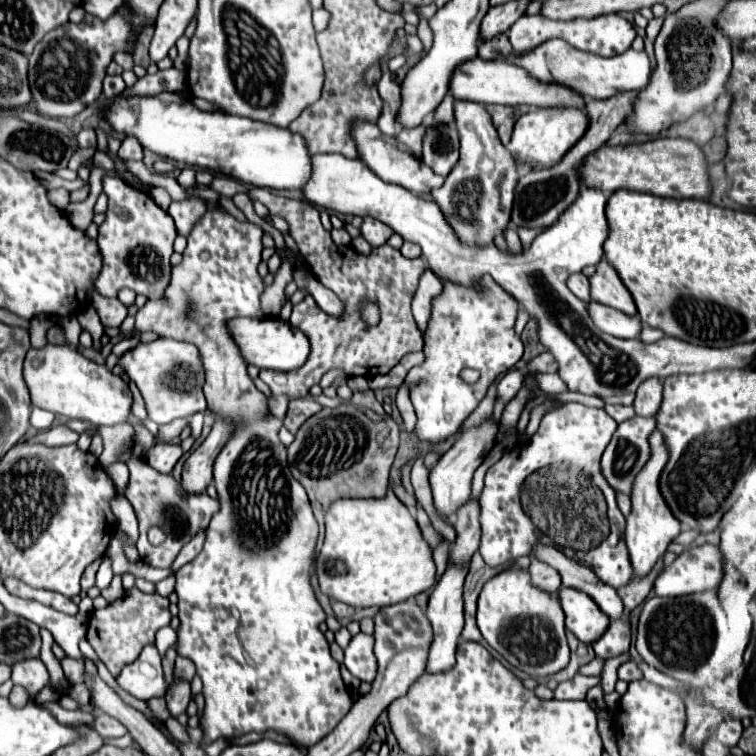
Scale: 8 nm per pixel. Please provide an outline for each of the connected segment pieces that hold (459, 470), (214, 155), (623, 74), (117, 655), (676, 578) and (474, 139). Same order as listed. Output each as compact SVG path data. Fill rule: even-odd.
M487 418L479 428L467 430L461 434L461 438L439 458L439 462L431 468L429 472L429 484L431 484L431 492L433 492L433 506L437 516L443 522L449 522L451 518L455 518L457 510L469 500L471 494L471 478L473 472L477 470L477 466L483 462L485 454L493 448L495 444L495 436L497 436L499 426L491 422L491 418Z
M163 92L149 98L115 98L105 116L117 134L139 138L143 148L175 162L197 164L245 184L301 192L313 174L309 146L301 134L225 112L201 112L191 100Z
M549 40L537 46L535 50L531 50L529 54L523 54L523 56L515 54L513 62L529 70L529 74L539 78L541 82L561 82L565 86L571 86L579 94L595 100L607 100L619 92L637 92L647 86L653 72L647 52L635 52L633 48L629 48L621 56L603 58L603 56L593 56L589 52L577 50L569 46L565 40Z
M125 590L125 596L121 600L115 600L107 604L103 610L95 610L93 616L89 618L89 628L87 628L87 640L99 654L101 662L107 664L107 670L117 676L123 666L131 664L137 660L141 654L143 646L149 642L155 642L155 632L161 626L167 626L171 622L171 612L169 612L169 600L161 600L159 594L143 594L141 590Z
M711 544L695 546L679 554L655 580L657 596L683 596L717 588L721 582L721 550Z
M455 100L455 122L461 138L461 158L445 184L431 194L461 240L467 244L491 244L495 234L505 230L511 216L513 190L519 180L517 162L497 138L493 120L483 104Z

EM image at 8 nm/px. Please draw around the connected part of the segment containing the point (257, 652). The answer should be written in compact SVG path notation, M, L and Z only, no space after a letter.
M211 206L197 220L197 226L193 226L183 260L173 266L165 294L157 300L147 300L147 304L139 308L135 314L133 336L117 342L113 354L119 358L119 354L133 350L143 332L155 332L159 338L163 336L195 344L205 368L203 392L209 408L239 426L229 444L219 452L213 468L221 510L211 518L199 556L175 574L181 620L175 646L179 656L189 658L195 664L197 674L203 680L203 742L273 730L289 736L295 744L309 748L341 722L353 706L353 700L339 674L339 662L333 660L329 642L319 630L325 612L309 582L311 556L317 542L317 520L303 486L289 472L287 450L277 438L283 422L269 414L265 394L259 392L249 378L247 362L227 328L227 322L239 316L263 318L261 294L265 292L265 282L257 272L263 250L261 236L263 230L257 224L239 222L225 208Z

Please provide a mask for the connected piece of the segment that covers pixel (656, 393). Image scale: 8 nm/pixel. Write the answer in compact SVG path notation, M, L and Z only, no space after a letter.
M649 378L637 388L637 398L633 402L635 414L643 418L651 418L659 412L661 408L661 390L663 384L659 378Z

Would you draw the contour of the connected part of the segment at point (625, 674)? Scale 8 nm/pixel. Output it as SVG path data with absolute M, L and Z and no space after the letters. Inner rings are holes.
M633 660L625 662L619 666L619 678L625 680L625 682L631 682L631 680L639 680L641 678L641 670L637 668L637 664Z

